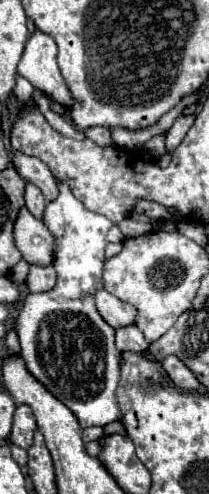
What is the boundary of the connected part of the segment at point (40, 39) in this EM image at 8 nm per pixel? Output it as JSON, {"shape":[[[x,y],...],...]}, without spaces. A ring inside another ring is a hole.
{"shape":[[[34,30],[20,58],[18,74],[24,76],[34,88],[50,94],[52,100],[60,102],[62,106],[70,106],[72,96],[64,84],[64,78],[60,76],[56,54],[56,42],[48,34]]]}

